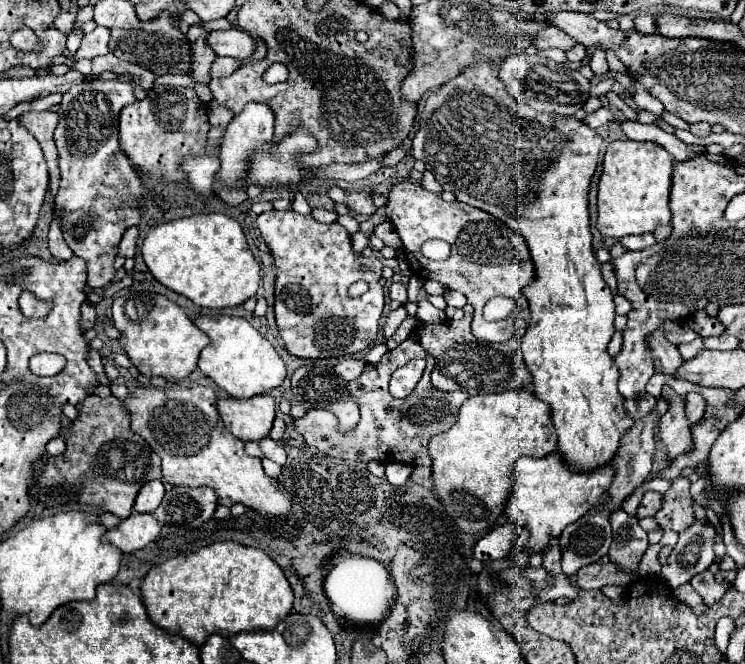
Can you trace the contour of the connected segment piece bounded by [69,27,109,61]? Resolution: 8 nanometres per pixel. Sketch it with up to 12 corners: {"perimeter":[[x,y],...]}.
{"perimeter":[[95,27],[69,61],[109,53],[109,31]]}

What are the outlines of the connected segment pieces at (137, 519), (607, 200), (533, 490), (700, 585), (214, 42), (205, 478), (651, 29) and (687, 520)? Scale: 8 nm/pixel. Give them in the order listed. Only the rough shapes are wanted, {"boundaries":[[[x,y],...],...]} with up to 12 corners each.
{"boundaries":[[[133,513],[105,541],[125,553],[153,543],[161,525],[151,513]],[[613,141],[603,159],[597,229],[621,239],[671,221],[673,157]],[[559,453],[521,457],[509,523],[549,541],[607,501],[613,469],[573,473]],[[711,571],[695,575],[690,584],[713,605],[727,587],[719,587]],[[237,29],[209,33],[217,57],[249,57],[253,37]],[[135,387],[131,431],[163,481],[211,487],[291,527],[291,501],[249,457],[209,387]],[[635,15],[635,27],[643,35],[655,35],[653,15]],[[687,477],[673,479],[663,509],[661,529],[681,533],[693,525],[695,511]]]}

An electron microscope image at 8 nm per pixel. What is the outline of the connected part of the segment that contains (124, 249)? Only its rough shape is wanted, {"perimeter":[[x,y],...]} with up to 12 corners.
{"perimeter":[[129,227],[119,245],[119,255],[133,257],[139,227]]}

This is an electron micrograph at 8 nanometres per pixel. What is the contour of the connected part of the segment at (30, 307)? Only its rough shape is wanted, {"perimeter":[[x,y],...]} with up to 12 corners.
{"perimeter":[[23,291],[19,309],[35,319],[51,311],[49,301],[39,301],[33,293]]}

